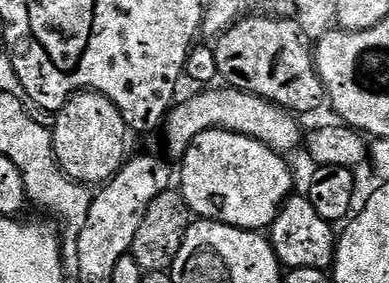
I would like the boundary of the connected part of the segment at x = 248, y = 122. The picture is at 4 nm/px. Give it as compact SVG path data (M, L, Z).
M218 85L213 89L202 89L199 95L191 99L175 102L166 117L164 132L166 131L166 147L175 157L185 155L192 145L192 141L205 131L231 131L233 135L247 135L272 150L279 153L294 151L298 146L303 146L302 127L299 116L293 111L286 111L277 107L251 91L238 91L229 85Z

